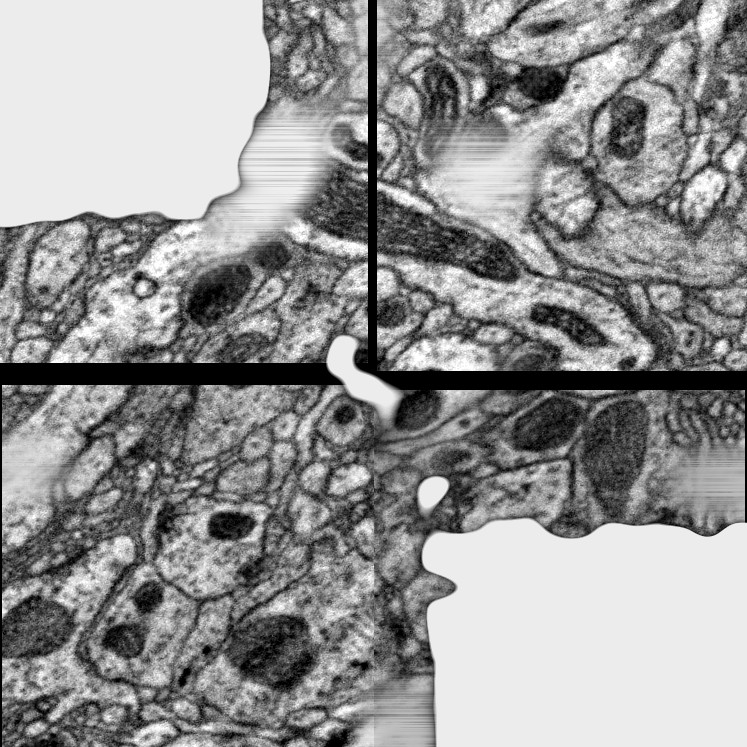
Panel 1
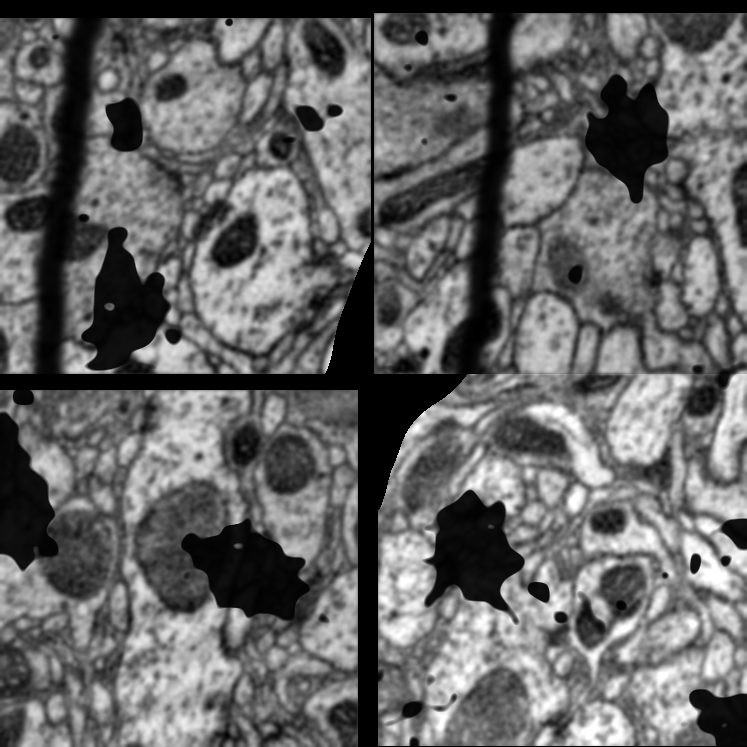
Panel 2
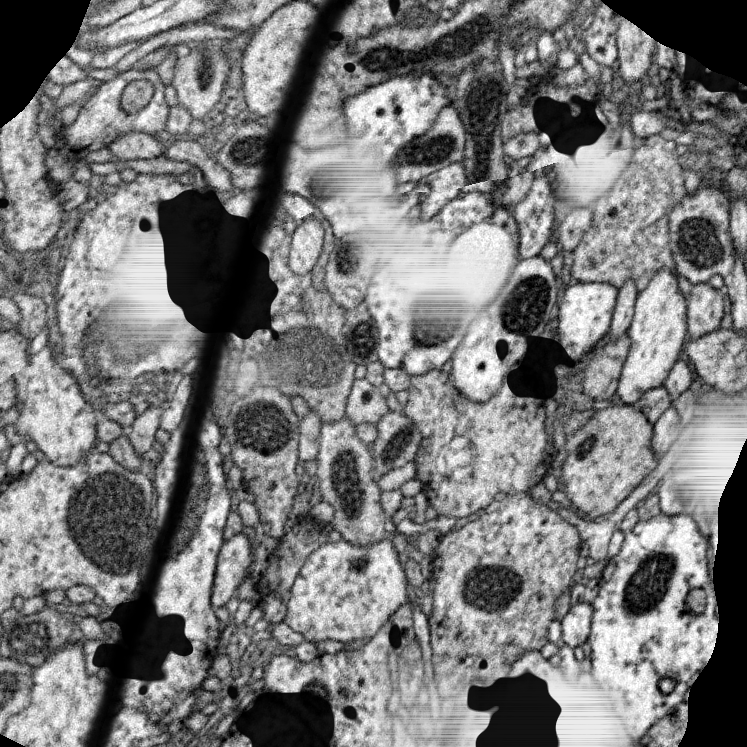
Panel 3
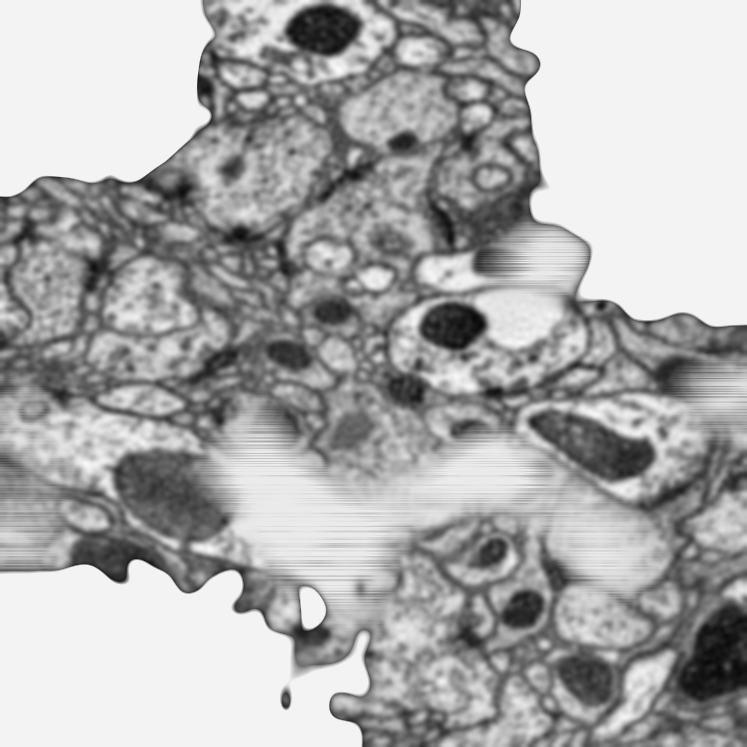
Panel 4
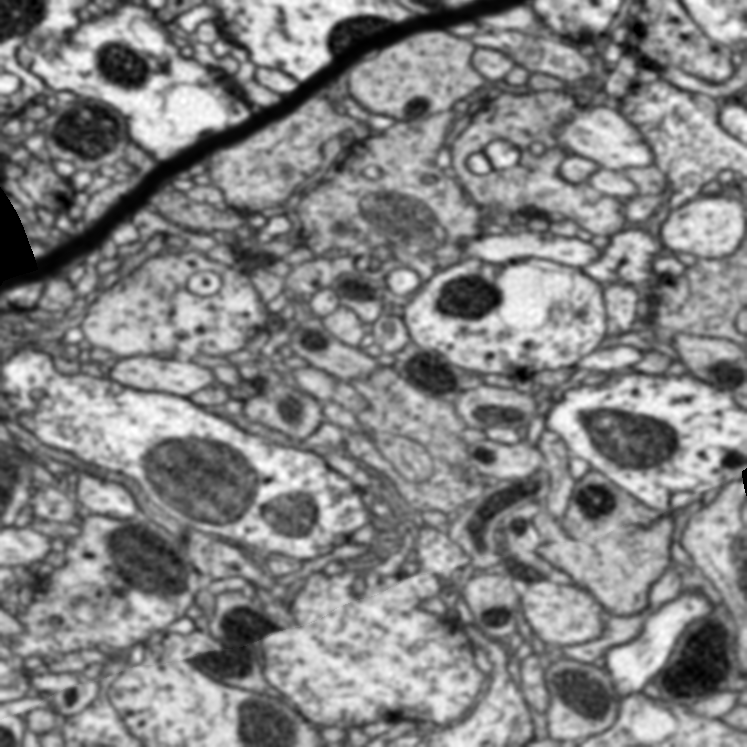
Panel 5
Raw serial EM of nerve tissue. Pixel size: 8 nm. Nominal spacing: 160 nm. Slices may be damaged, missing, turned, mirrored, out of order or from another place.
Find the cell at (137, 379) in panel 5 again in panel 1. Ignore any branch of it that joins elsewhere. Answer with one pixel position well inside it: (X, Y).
(89, 467)

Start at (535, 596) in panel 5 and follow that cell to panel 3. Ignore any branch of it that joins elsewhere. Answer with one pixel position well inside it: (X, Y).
(277, 66)

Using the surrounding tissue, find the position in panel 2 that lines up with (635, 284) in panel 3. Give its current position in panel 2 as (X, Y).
(599, 291)

